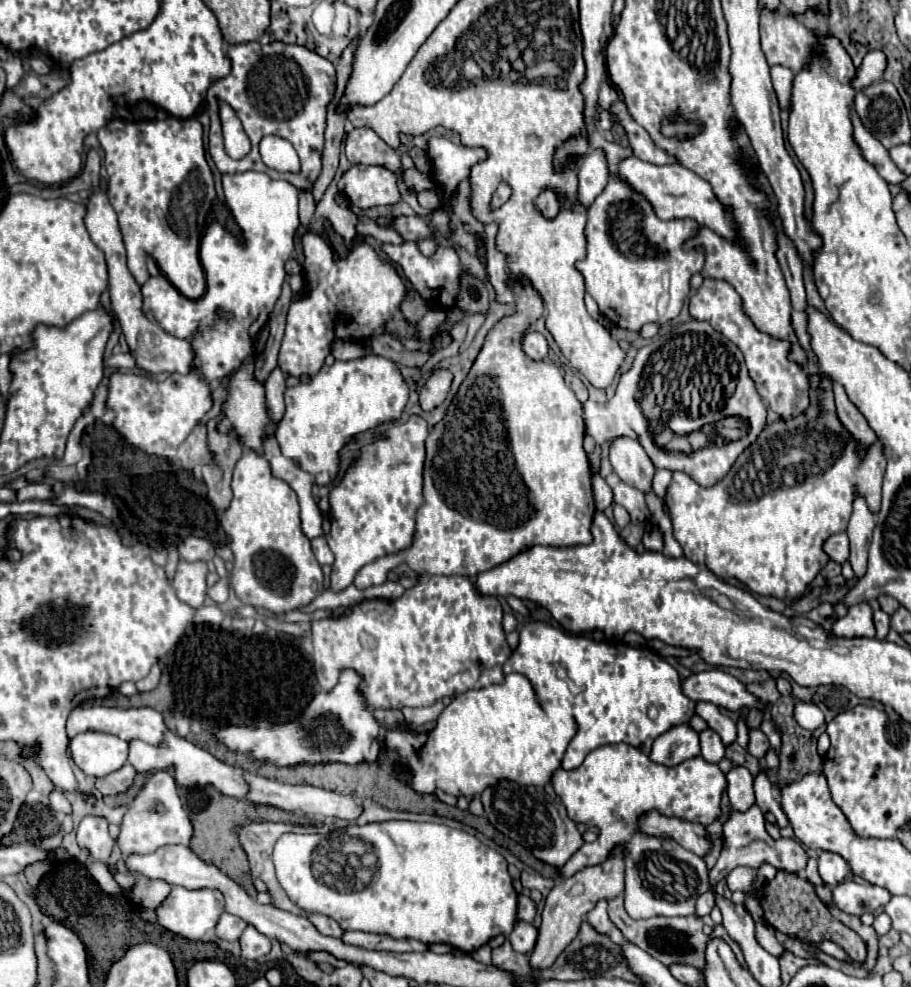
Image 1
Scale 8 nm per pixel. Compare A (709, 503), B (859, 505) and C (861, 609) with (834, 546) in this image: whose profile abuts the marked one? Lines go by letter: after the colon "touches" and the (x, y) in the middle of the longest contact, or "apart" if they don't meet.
A: touches (825, 540)
B: touches (849, 544)
C: apart

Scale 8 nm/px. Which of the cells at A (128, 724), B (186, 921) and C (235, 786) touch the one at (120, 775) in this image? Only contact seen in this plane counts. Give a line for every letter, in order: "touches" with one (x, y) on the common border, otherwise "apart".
A: apart
B: apart
C: touches (133, 767)

